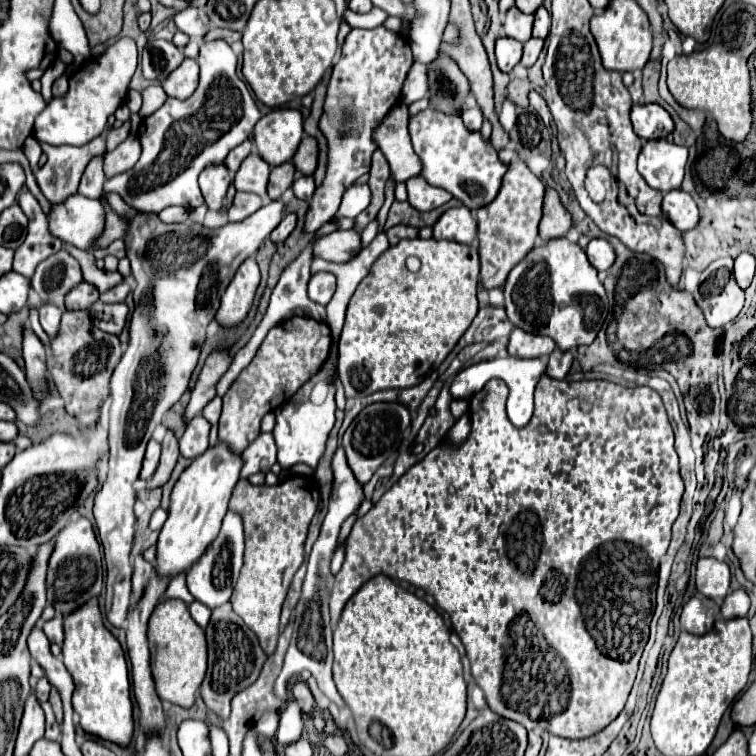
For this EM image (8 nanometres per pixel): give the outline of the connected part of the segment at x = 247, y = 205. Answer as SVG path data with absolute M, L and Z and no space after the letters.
M237 192L235 198L233 198L233 204L229 208L229 222L241 222L243 218L257 212L261 206L263 206L263 202L257 194Z

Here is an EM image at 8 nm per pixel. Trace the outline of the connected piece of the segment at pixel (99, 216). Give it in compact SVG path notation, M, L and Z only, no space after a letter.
M69 196L63 204L53 204L49 214L49 230L63 242L71 242L81 250L97 248L97 238L105 224L105 208L99 200Z

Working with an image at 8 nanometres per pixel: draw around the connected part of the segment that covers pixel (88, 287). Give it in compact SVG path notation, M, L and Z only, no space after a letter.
M81 282L65 296L65 306L67 310L87 310L89 306L93 306L93 302L97 302L97 298L99 290L89 282Z

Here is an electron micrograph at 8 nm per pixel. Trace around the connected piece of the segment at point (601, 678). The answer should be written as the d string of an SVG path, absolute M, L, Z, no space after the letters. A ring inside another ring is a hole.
M543 374L535 386L533 418L523 428L513 426L507 418L505 412L507 394L509 394L507 384L499 378L491 378L483 386L483 390L469 400L469 414L471 414L469 438L457 448L449 448L449 446L433 448L421 462L413 464L399 478L399 482L393 484L363 518L355 522L347 538L343 568L337 572L333 584L333 594L329 604L331 622L337 624L347 600L367 580L371 580L377 574L393 576L393 580L405 580L409 584L415 584L417 588L423 588L427 594L435 596L437 606L441 606L451 616L453 630L459 634L467 658L471 662L471 674L475 682L483 688L487 704L493 712L523 724L527 730L539 728L563 738L585 738L597 734L597 730L603 730L623 710L635 680L639 658L649 638L649 624L655 610L653 594L657 586L657 566L670 544L671 526L679 516L679 504L683 494L677 454L673 448L673 430L667 420L667 412L663 408L661 396L647 386L629 388L609 380L569 382L569 380L553 380L547 374ZM581 398L591 400L593 408L589 414L583 414L579 410ZM509 656L517 658L517 662L507 662Z

